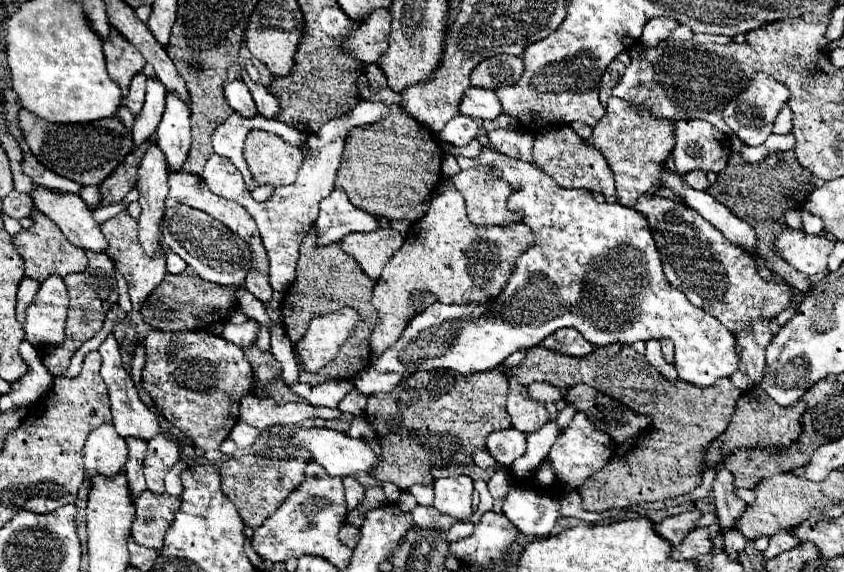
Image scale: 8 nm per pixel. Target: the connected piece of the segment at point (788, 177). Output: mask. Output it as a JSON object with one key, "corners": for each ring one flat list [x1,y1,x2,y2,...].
{"corners":[[732,136,730,140,732,140,730,160,728,160,726,168,722,172,718,172,716,184,712,184,706,192,710,196,714,196,720,204,724,204,734,216,746,220,758,232,758,248,760,248,762,258,766,260,766,264,770,268,774,268,774,272,778,276,782,276,790,284,790,288,796,288,800,292,810,292,814,286,814,280,810,276,790,268,790,264,786,264,786,260,782,260,782,256,778,256,774,252,774,236,778,232,782,232,782,228,786,226,784,212,802,208,806,204,808,194,812,190,824,186,824,180,818,180,816,176,810,174,810,170,802,168,798,164,794,152,786,152,782,160,778,156,770,154,770,156,766,156,766,160,762,160,758,164,748,164,740,156,740,150,746,144,742,144,742,140,738,140,738,136]]}

